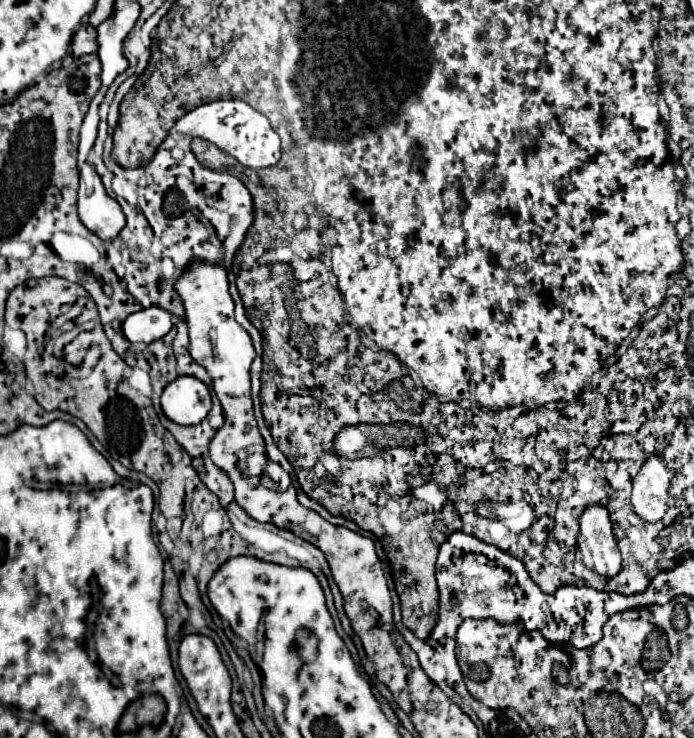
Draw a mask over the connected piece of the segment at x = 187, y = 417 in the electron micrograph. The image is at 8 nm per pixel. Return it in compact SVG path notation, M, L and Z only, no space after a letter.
M177 377L161 395L161 409L177 425L199 425L211 411L211 395L195 377Z

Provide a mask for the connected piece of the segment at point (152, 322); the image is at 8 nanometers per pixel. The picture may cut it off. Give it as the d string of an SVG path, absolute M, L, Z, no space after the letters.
M161 307L141 309L123 321L123 335L131 343L153 343L171 331L171 313Z

